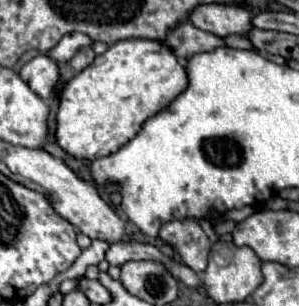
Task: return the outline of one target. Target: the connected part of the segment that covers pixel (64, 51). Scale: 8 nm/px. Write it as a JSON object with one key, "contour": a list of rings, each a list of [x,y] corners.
{"contour":[[[71,32],[71,34],[63,36],[61,42],[59,42],[47,56],[51,56],[51,58],[57,60],[57,62],[67,62],[67,60],[71,60],[71,58],[77,54],[77,50],[83,48],[83,46],[93,46],[93,40],[91,40],[87,34]]]}

